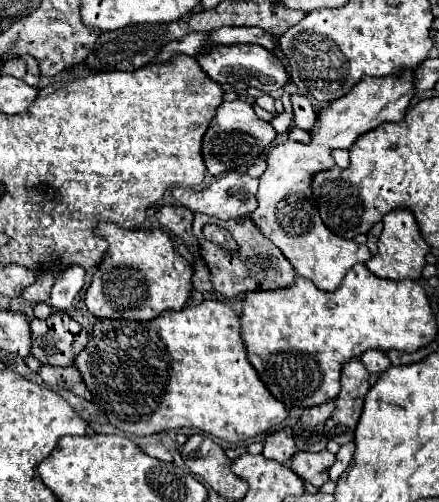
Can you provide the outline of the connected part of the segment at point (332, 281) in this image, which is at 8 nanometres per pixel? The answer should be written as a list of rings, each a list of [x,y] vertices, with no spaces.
[[[417,66],[415,70],[407,70],[407,74],[395,74],[395,78],[363,78],[355,90],[321,110],[311,130],[311,144],[285,140],[267,154],[267,170],[259,178],[257,210],[251,212],[249,218],[259,226],[259,232],[283,252],[295,272],[309,278],[319,290],[333,292],[349,268],[357,262],[367,262],[371,254],[365,244],[339,238],[321,222],[317,204],[309,196],[311,176],[335,166],[331,158],[333,148],[349,148],[361,134],[375,126],[401,120],[415,98],[415,72]]]

